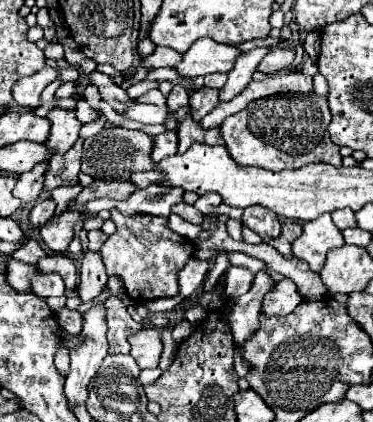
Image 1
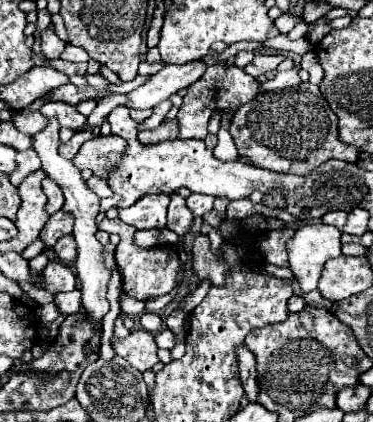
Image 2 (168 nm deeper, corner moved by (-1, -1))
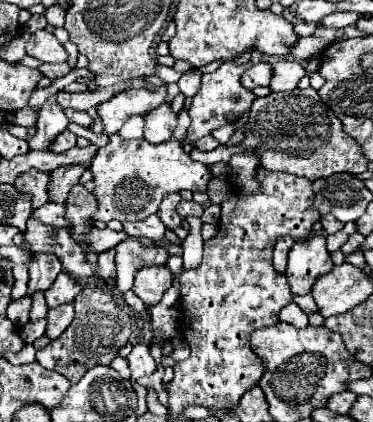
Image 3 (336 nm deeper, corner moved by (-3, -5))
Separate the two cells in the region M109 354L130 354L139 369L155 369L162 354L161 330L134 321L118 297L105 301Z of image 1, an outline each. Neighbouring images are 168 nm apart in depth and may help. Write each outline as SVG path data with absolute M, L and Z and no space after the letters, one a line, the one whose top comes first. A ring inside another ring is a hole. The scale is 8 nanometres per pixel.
M110 297L105 301L105 306L107 308L109 354L129 354L128 337L138 333L145 325L134 321L127 307L118 297Z
M148 324L138 333L128 337L129 354L136 361L139 369L155 369L159 366L162 354L161 330Z

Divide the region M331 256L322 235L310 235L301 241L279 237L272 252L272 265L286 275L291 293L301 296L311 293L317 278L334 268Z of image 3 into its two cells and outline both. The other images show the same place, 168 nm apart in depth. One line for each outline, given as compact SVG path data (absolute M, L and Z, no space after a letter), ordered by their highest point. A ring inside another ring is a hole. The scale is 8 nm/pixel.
M310 235L304 240L295 241L288 253L284 272L291 293L298 296L311 293L317 278L334 268L331 256L327 251L326 238L322 235Z
M279 237L272 252L273 269L277 272L286 272L288 253L293 247L295 240L291 237Z

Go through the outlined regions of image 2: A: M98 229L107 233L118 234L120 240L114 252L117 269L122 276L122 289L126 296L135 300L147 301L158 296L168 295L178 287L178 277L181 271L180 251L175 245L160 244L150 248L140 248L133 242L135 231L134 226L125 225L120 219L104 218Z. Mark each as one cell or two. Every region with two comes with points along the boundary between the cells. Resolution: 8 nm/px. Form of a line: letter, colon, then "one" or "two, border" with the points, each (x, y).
A: one

